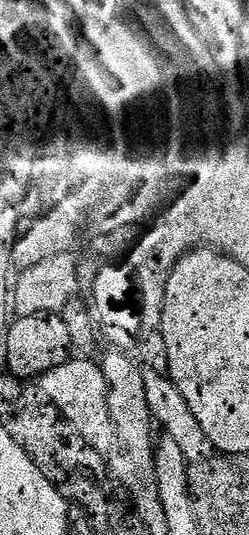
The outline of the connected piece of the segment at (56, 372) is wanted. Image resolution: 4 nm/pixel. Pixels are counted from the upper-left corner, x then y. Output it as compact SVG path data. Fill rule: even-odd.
M75 358L67 364L48 364L44 366L44 374L40 378L32 378L32 382L40 382L41 392L46 395L46 400L60 415L66 425L81 438L87 448L97 450L105 449L111 439L110 420L104 410L104 394L100 386L100 378L92 374L93 363Z

